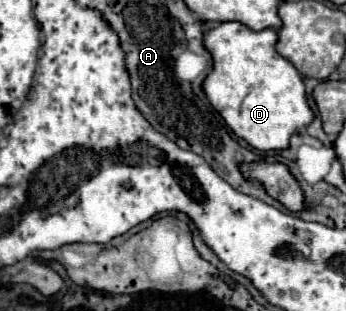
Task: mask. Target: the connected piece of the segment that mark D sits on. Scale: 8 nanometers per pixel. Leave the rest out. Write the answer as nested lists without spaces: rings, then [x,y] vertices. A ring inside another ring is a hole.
[[[223,22],[221,26],[217,26],[215,30],[205,34],[205,46],[213,56],[213,70],[207,76],[203,90],[209,96],[213,108],[223,116],[223,120],[227,122],[227,126],[243,140],[247,140],[253,148],[261,150],[261,152],[269,152],[269,150],[285,150],[289,148],[289,138],[293,134],[299,134],[303,128],[307,128],[315,114],[309,106],[307,100],[307,90],[305,90],[305,82],[303,76],[295,70],[295,66],[283,58],[277,52],[277,30],[261,30],[255,32],[247,26],[243,26],[241,22]]]

